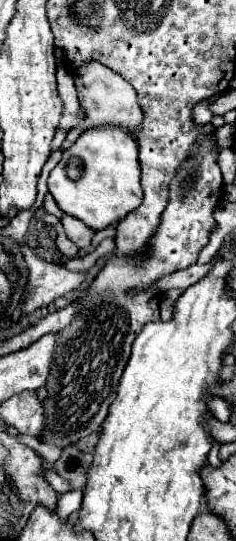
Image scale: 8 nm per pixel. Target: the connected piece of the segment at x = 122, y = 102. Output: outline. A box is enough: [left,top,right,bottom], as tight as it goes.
[61,62,142,150]

